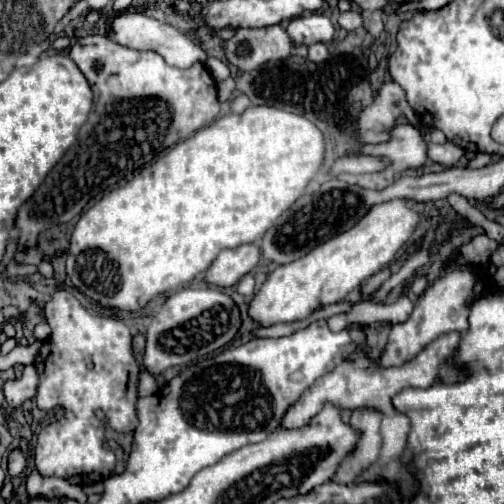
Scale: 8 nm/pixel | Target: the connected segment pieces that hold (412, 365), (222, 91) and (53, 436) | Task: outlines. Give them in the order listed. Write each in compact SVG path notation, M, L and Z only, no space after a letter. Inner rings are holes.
M352 332L352 338L362 346L362 350L358 354L354 354L350 360L344 360L336 370L332 370L330 374L322 376L320 380L316 380L302 396L300 400L286 412L284 420L282 420L282 428L300 428L304 426L312 416L316 416L322 410L322 404L330 402L338 408L374 408L380 410L386 416L394 416L396 408L392 406L392 398L402 392L408 386L416 386L416 388L430 388L432 384L436 384L436 378L446 378L446 384L454 384L460 382L468 376L468 372L460 366L448 364L448 358L454 356L454 352L458 350L460 344L460 332L452 332L446 334L438 340L434 340L424 352L420 352L414 360L406 362L400 368L382 368L376 362L366 358L366 334L364 332ZM446 362L446 374L442 372L442 364Z
M226 78L224 82L218 84L218 100L220 102L228 102L232 92L234 92L234 80L232 78Z
M66 408L56 424L38 434L34 462L42 476L56 476L78 486L88 486L106 480L114 472L116 456L104 448L104 424L100 424L94 412L96 408Z

